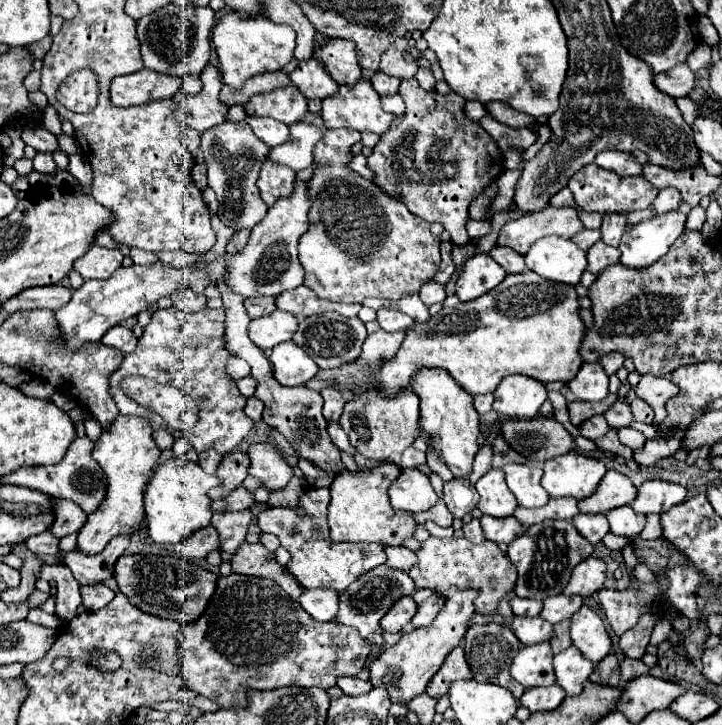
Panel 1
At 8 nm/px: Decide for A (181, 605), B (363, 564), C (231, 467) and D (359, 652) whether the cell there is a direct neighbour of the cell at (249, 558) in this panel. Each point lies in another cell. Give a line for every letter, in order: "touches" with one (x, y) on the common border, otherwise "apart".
A: apart
B: touches (295, 578)
C: apart
D: touches (267, 578)

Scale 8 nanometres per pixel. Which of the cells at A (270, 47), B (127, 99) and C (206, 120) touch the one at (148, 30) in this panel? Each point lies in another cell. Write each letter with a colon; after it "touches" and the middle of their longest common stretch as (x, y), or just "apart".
A: touches (213, 28)
B: touches (162, 72)
C: touches (203, 68)

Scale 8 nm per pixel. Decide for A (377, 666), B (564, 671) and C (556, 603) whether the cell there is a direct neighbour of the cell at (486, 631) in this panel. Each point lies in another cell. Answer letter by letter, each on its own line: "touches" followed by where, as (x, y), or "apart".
A: touches (464, 635)
B: apart
C: apart

